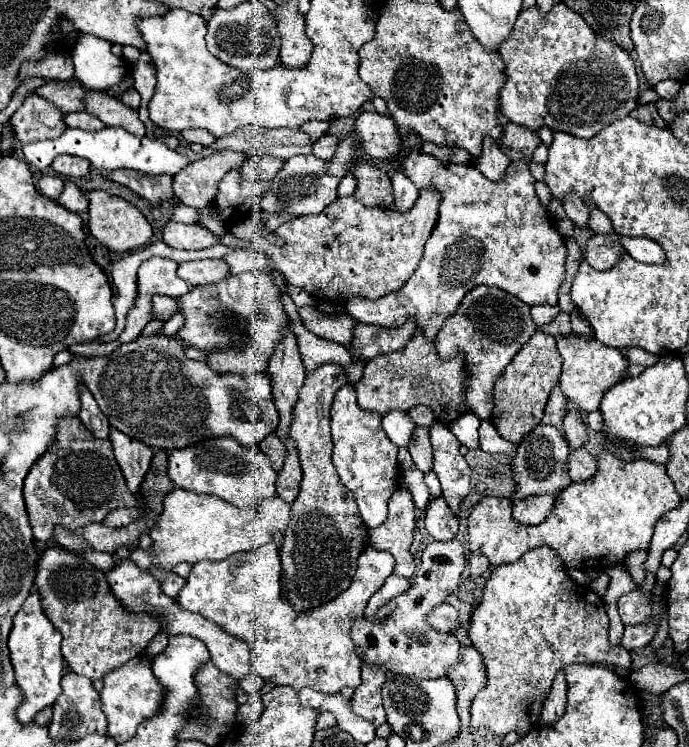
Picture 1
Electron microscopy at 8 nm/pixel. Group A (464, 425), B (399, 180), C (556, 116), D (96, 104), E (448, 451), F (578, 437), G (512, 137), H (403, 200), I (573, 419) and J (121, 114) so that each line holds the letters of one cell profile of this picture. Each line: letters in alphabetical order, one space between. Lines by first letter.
A
B H
C
D J
E
F I
G

